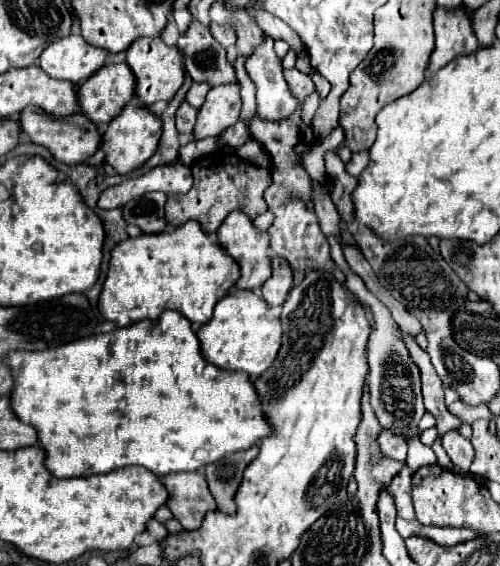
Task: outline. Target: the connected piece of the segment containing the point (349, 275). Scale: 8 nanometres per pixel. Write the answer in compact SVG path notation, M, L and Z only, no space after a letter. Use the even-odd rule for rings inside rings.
M328 238L330 248L332 248L332 258L334 262L346 272L346 286L350 292L354 292L370 310L374 318L374 330L368 342L368 364L370 364L370 374L368 374L368 392L370 392L370 402L374 408L374 414L380 422L382 428L396 430L396 434L404 434L408 438L408 466L420 468L428 464L436 464L436 456L430 446L420 442L420 434L416 430L422 414L424 414L424 404L422 404L422 390L420 390L420 370L412 362L412 356L408 354L408 348L404 346L404 340L400 338L400 326L394 322L392 314L388 314L388 308L364 286L362 278L358 278L348 264L344 262L342 248L336 244L336 240Z

